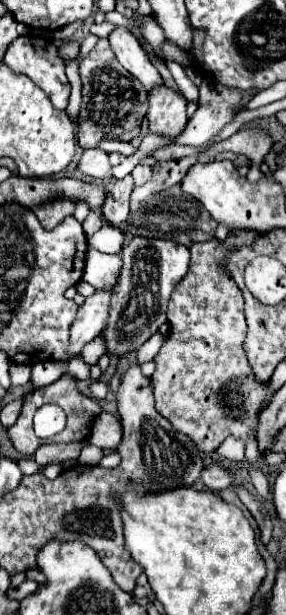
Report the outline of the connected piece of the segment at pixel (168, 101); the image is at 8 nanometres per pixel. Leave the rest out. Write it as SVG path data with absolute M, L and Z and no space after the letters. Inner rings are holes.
M159 85L155 93L149 95L149 129L151 133L161 133L175 137L187 125L187 99L179 89Z

